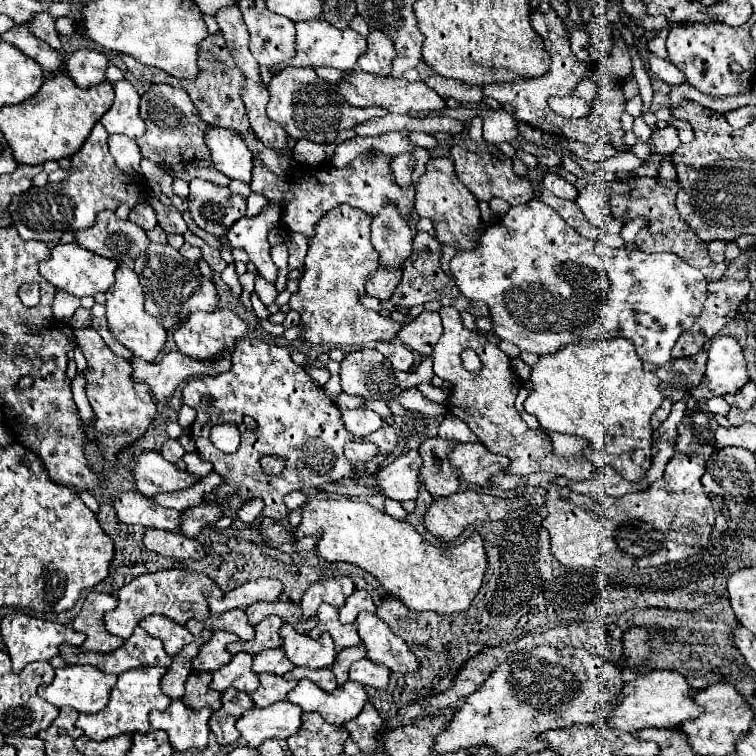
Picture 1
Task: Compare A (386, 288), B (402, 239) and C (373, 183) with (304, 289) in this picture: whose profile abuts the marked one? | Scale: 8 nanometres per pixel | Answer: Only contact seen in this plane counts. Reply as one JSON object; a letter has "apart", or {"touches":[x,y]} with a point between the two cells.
{"A":{"touches":[368,279]},"B":{"touches":[373,245]},"C":{"touches":[336,207]}}

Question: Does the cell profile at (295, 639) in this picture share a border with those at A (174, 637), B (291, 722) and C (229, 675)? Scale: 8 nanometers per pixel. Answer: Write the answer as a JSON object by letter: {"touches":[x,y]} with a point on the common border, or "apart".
{"A":"apart","B":"apart","C":"apart"}

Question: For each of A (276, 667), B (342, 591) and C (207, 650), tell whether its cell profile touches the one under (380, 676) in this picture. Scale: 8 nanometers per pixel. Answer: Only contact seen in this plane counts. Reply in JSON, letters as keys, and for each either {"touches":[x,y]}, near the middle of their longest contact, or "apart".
{"A":"apart","B":"apart","C":"apart"}

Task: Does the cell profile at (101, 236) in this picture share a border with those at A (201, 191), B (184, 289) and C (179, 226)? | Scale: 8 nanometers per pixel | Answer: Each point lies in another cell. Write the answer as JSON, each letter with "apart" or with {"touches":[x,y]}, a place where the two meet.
{"A":"apart","B":{"touches":[139,252]},"C":{"touches":[95,220]}}

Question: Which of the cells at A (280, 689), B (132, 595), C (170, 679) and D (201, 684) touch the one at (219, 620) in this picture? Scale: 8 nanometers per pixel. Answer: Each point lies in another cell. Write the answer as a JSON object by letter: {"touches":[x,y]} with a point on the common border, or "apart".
{"A":"apart","B":{"touches":[198,620]},"C":"apart","D":"apart"}

